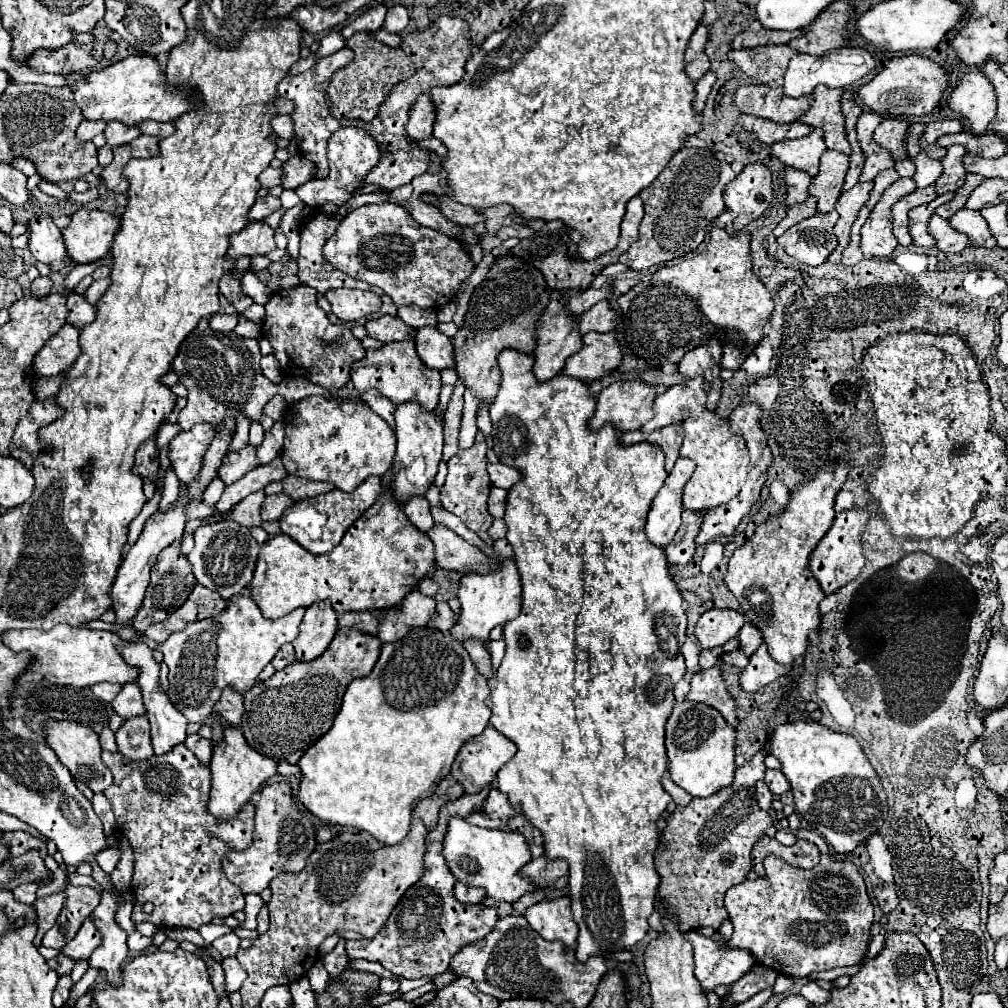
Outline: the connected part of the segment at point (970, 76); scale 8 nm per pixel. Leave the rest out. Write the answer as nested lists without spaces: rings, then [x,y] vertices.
[[[970,71],[952,89],[948,107],[970,121],[970,133],[982,135],[996,115],[994,87],[980,71]]]

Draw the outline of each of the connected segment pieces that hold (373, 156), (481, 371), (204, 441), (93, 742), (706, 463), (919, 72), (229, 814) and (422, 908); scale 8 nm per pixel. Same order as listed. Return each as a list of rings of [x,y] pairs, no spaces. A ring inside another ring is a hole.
[[[344,127],[344,129],[338,129],[330,137],[328,157],[330,157],[330,175],[326,179],[308,181],[308,183],[300,185],[298,189],[294,189],[296,195],[300,197],[300,201],[310,207],[322,207],[328,201],[334,205],[344,205],[350,199],[352,191],[356,191],[360,187],[360,181],[364,179],[364,175],[378,163],[380,151],[378,151],[372,135],[368,135],[364,129]]]
[[[500,257],[490,267],[484,281],[474,289],[464,325],[458,329],[452,343],[458,379],[476,395],[476,399],[480,399],[480,403],[492,405],[492,399],[496,397],[500,383],[496,357],[504,349],[516,349],[532,355],[536,347],[534,325],[546,309],[548,299],[550,289],[546,287],[542,273],[514,257]]]
[[[198,423],[190,431],[182,431],[170,441],[170,467],[174,469],[180,485],[188,487],[196,479],[200,479],[204,453],[208,451],[208,443],[212,443],[212,439],[214,427],[210,423]]]
[[[48,721],[46,723],[46,741],[48,741],[50,749],[58,755],[58,759],[70,769],[70,773],[76,779],[84,779],[94,793],[102,793],[112,783],[112,773],[100,759],[102,749],[98,743],[98,735],[90,727],[84,727],[76,721],[58,721],[58,723]]]
[[[698,377],[668,387],[654,401],[654,417],[648,423],[644,423],[640,429],[642,433],[650,433],[666,425],[674,425],[674,423],[682,425],[686,435],[680,447],[680,455],[696,463],[696,471],[686,483],[682,495],[684,509],[692,509],[692,511],[704,511],[728,503],[738,495],[742,483],[748,477],[748,449],[740,435],[732,435],[724,419],[720,419],[716,413],[706,409],[708,387],[710,385]]]
[[[904,55],[904,57],[890,59],[872,81],[868,81],[866,85],[862,85],[856,91],[856,97],[866,109],[870,109],[882,117],[886,117],[886,115],[922,117],[938,105],[942,91],[946,87],[948,87],[948,77],[946,77],[944,69],[940,69],[934,61],[930,61],[928,57],[922,57],[922,55]]]
[[[240,727],[224,729],[224,741],[214,745],[210,761],[210,771],[212,771],[212,789],[208,799],[210,815],[222,821],[234,819],[242,811],[242,807],[250,801],[252,793],[256,793],[260,785],[276,773],[276,765],[278,763],[274,759],[260,755],[246,743]]]
[[[484,789],[478,795],[462,795],[460,799],[448,803],[440,811],[440,819],[436,829],[432,829],[426,837],[426,855],[424,855],[424,875],[418,883],[414,883],[400,899],[398,907],[388,917],[382,931],[372,939],[362,941],[346,941],[346,955],[348,957],[362,957],[366,961],[378,961],[384,969],[408,977],[408,979],[420,979],[430,977],[448,971],[452,963],[452,955],[466,947],[468,943],[476,943],[488,935],[496,921],[498,913],[492,907],[486,907],[482,903],[478,905],[464,905],[460,903],[452,889],[454,879],[450,869],[444,863],[442,857],[442,839],[446,833],[446,825],[450,817],[466,817],[474,809],[482,809],[482,803],[488,795],[488,789]]]

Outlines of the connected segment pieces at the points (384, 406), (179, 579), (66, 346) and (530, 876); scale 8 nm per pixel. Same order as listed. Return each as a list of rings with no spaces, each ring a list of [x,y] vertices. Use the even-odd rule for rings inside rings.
[[[374,391],[362,395],[362,399],[364,399],[364,401],[366,401],[380,417],[384,417],[390,425],[396,425],[396,423],[394,423],[394,411],[396,411],[396,405],[394,405],[390,399],[384,399],[382,395],[378,395],[378,393],[374,393]]]
[[[166,547],[160,555],[158,555],[158,561],[154,563],[152,567],[152,575],[150,575],[150,585],[146,589],[146,595],[144,595],[144,603],[142,607],[138,609],[136,617],[132,619],[132,627],[136,631],[146,631],[148,625],[152,623],[160,623],[164,619],[168,619],[168,615],[172,615],[186,599],[188,595],[192,593],[194,585],[196,585],[196,579],[192,575],[192,567],[188,563],[188,559],[180,553],[178,547]],[[148,601],[150,601],[150,607],[148,607]]]
[[[64,325],[34,357],[36,373],[40,375],[64,373],[64,369],[68,369],[80,355],[78,335],[80,335],[80,329],[72,325]]]
[[[538,857],[520,869],[520,877],[542,889],[564,889],[568,881],[568,863],[562,859]]]

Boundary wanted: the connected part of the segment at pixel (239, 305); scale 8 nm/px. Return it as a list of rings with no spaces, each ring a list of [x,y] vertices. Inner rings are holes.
[[[240,257],[240,261],[236,261],[236,267],[226,271],[220,277],[220,293],[234,305],[234,309],[238,313],[242,313],[244,309],[248,309],[254,303],[252,297],[244,295],[244,291],[240,287],[240,281],[242,281],[244,273],[248,271],[248,267],[250,267],[250,259],[248,257]]]

